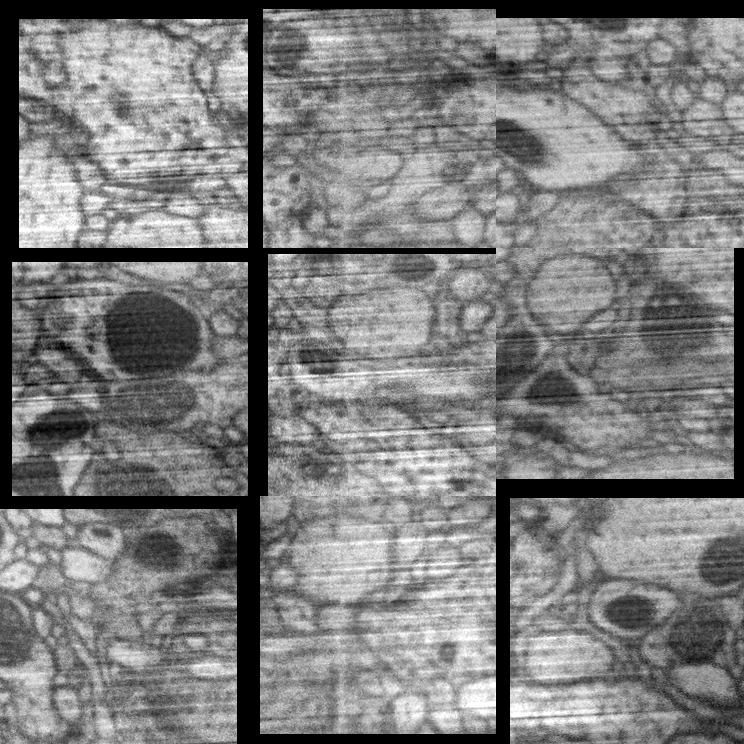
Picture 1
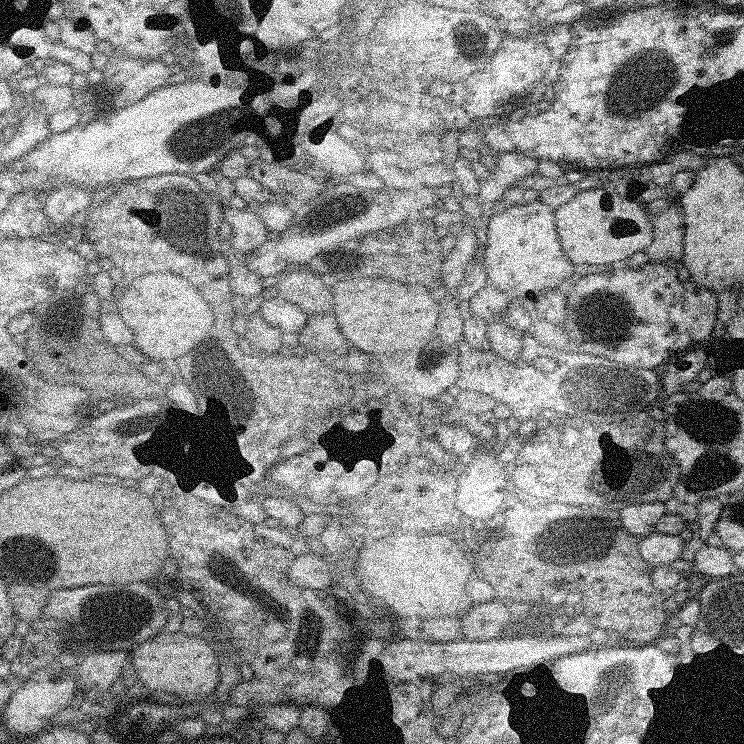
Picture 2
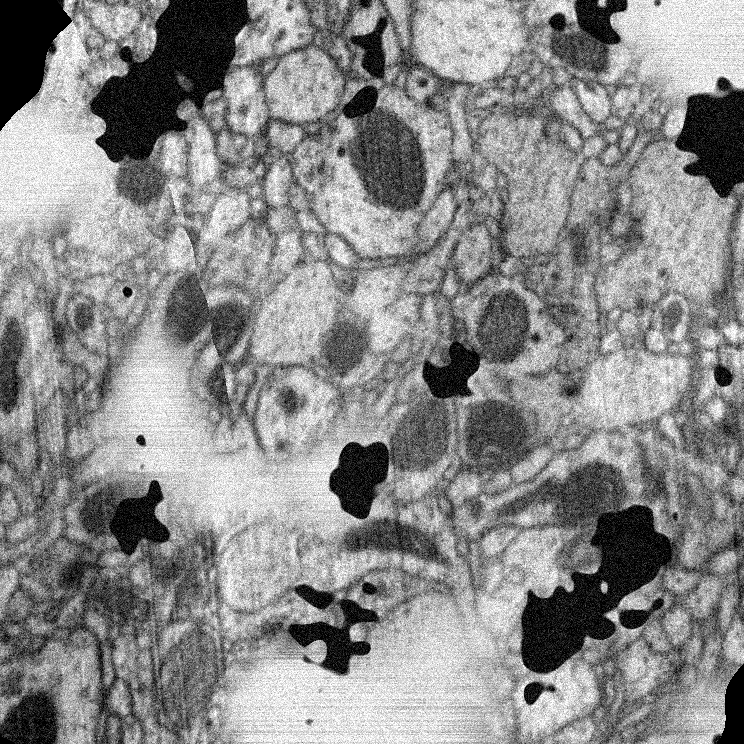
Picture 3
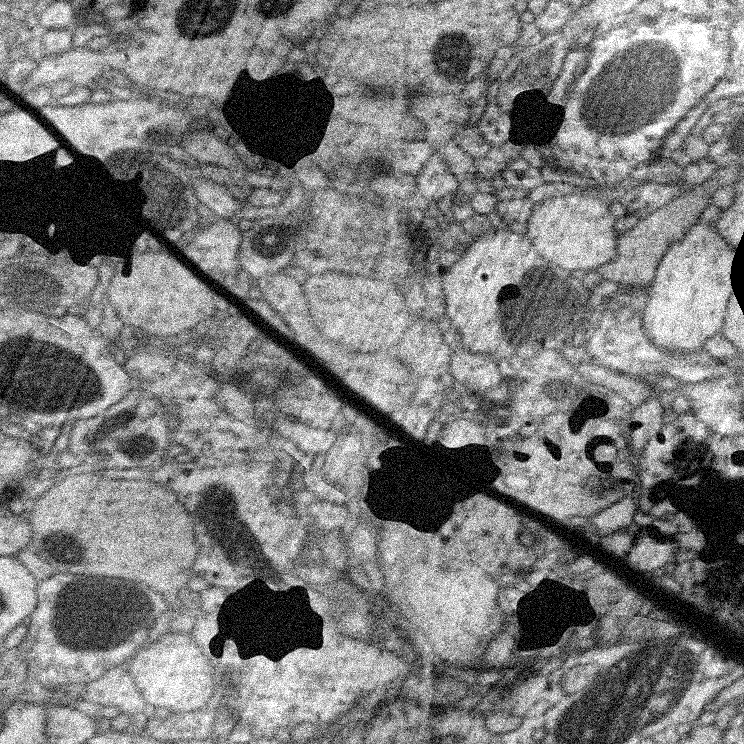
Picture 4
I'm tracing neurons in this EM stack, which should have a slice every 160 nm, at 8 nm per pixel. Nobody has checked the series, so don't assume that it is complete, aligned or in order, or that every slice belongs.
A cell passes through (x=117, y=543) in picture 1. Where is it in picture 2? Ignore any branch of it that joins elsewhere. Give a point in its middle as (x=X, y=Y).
(x=642, y=520)

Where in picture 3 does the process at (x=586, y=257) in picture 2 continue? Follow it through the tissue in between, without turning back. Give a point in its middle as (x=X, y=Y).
(x=307, y=85)

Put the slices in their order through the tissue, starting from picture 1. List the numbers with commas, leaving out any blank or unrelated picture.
1, 2, 4, 3

